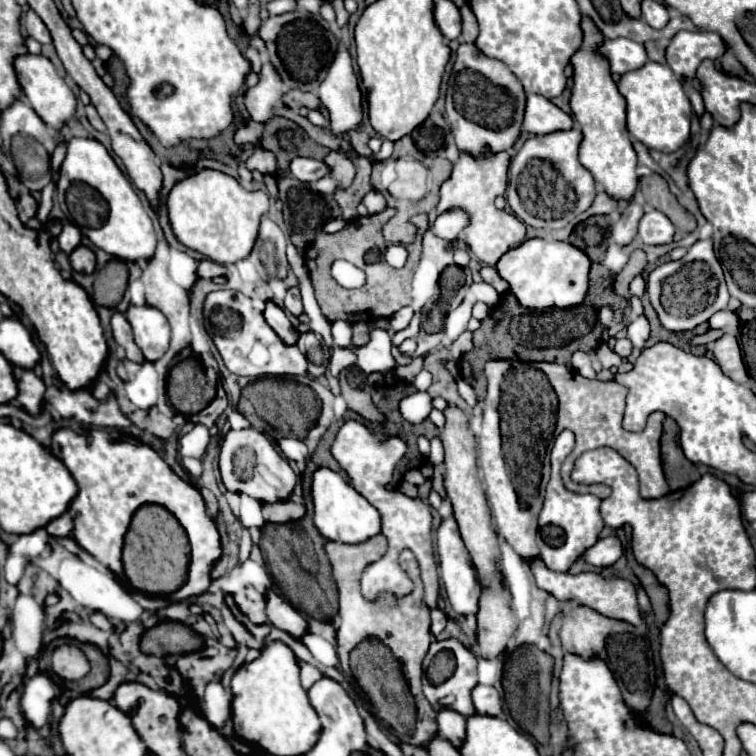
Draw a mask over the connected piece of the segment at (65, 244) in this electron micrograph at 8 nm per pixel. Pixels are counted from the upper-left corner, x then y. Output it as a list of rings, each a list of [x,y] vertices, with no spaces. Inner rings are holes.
[[[65,223],[61,233],[59,233],[59,237],[57,237],[57,241],[59,241],[59,247],[69,255],[75,247],[79,247],[81,231],[73,223]]]

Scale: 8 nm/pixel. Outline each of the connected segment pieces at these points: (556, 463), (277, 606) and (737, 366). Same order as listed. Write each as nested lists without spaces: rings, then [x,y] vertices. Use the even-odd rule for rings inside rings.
[[[571,431],[559,433],[559,437],[553,443],[551,451],[551,481],[547,485],[545,493],[545,503],[539,513],[539,559],[551,569],[551,571],[561,571],[567,573],[571,565],[599,539],[599,533],[603,529],[599,505],[601,499],[595,495],[581,495],[565,489],[563,479],[561,479],[561,465],[565,457],[573,451],[575,447],[575,437]]]
[[[269,589],[265,599],[267,599],[267,617],[275,627],[293,635],[295,639],[299,639],[307,631],[307,621],[301,617],[301,613],[297,609],[293,609],[289,603],[285,603],[285,599],[281,595],[277,595],[273,589]]]
[[[725,333],[721,339],[717,339],[713,353],[715,353],[715,361],[719,363],[719,367],[723,369],[723,373],[727,377],[731,377],[733,381],[737,381],[741,385],[747,385],[749,377],[747,377],[747,369],[743,365],[741,349],[739,349],[735,335]]]

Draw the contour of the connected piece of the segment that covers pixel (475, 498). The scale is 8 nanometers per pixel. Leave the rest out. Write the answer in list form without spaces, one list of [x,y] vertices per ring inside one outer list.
[[[447,407],[445,409],[445,429],[441,433],[441,441],[445,447],[445,489],[447,495],[453,503],[453,513],[455,519],[459,523],[459,531],[461,531],[461,539],[467,547],[479,583],[483,587],[481,599],[479,599],[479,611],[477,611],[477,641],[479,641],[479,655],[483,659],[497,659],[503,651],[507,641],[511,639],[511,635],[517,629],[517,615],[513,615],[511,609],[511,601],[509,595],[503,595],[503,577],[501,571],[497,567],[497,559],[501,555],[499,551],[499,543],[497,543],[497,535],[491,527],[491,513],[489,513],[489,505],[485,499],[485,491],[481,487],[481,481],[477,477],[477,455],[475,455],[475,435],[469,427],[469,419],[467,415],[457,409],[457,407]]]

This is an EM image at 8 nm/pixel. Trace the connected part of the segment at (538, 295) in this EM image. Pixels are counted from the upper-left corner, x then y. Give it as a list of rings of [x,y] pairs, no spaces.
[[[529,239],[519,247],[507,251],[495,265],[499,275],[511,285],[513,295],[529,309],[567,309],[579,305],[589,291],[589,257],[565,241]]]

